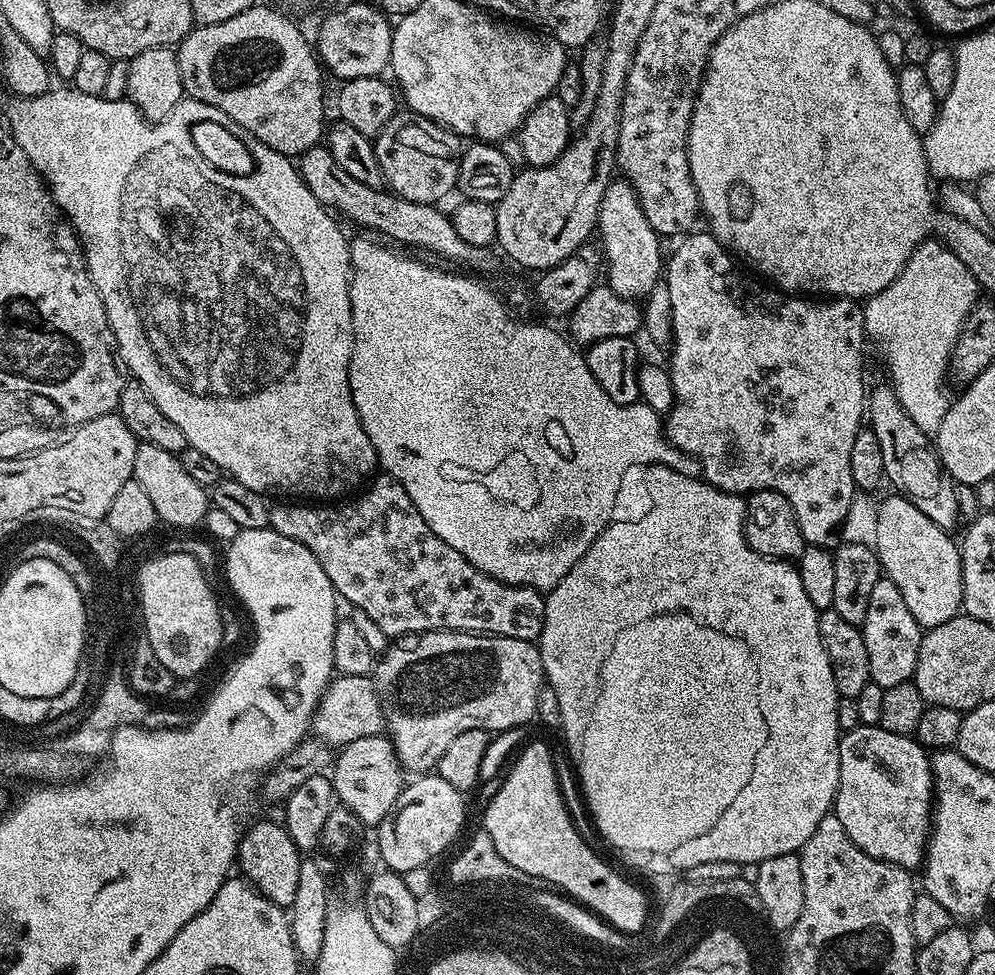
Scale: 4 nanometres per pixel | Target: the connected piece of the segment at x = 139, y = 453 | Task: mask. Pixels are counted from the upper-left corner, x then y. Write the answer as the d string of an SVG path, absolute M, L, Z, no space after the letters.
M140 442L134 454L132 479L137 480L146 489L152 499L157 521L169 524L172 528L192 528L203 525L204 515L210 507L209 489L203 488L190 474L186 474L179 455L170 450L161 450L158 446Z

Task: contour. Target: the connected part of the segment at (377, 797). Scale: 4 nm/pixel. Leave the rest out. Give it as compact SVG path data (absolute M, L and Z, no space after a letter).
M381 734L370 738L358 738L354 742L343 745L330 769L330 779L335 799L341 805L353 811L364 826L370 826L370 824L378 826L392 813L398 794L404 789L406 773L400 767L400 760L396 757L391 739L387 735Z

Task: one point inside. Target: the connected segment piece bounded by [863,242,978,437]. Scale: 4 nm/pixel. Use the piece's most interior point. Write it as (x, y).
(916, 322)

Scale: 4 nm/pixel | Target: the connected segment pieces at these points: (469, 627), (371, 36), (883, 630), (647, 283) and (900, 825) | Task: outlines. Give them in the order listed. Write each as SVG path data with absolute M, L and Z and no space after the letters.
M387 474L373 475L370 483L363 491L343 502L316 502L311 506L304 502L280 502L277 504L280 505L277 508L275 505L269 511L268 527L286 538L294 538L298 542L302 542L306 546L306 550L310 550L310 554L314 554L314 558L318 558L318 566L322 566L322 570L326 570L326 578L330 578L332 589L336 591L337 597L343 603L345 600L348 606L362 610L366 614L366 618L370 618L370 622L374 622L378 626L378 630L382 630L382 634L386 634L389 638L419 636L422 632L443 630L445 632L478 632L489 636L539 641L540 631L544 625L545 593L530 586L503 584L498 578L490 578L490 574L482 574L482 570L478 570L470 562L466 562L466 558L462 558L462 554L458 554L458 550L454 550L454 546L442 542L442 538L438 538L438 534L434 534L434 530L430 530L430 526L426 526L426 518L422 518L422 514L418 514L418 506L414 506L414 502L410 502L410 494L406 494L402 482L398 482L392 476Z
M375 3L348 4L321 22L320 33L314 36L314 47L321 65L329 73L332 71L337 81L380 76L392 59L392 29L389 17Z
M881 578L874 585L862 631L866 642L866 654L870 658L871 683L885 689L909 683L915 677L918 650L922 646L924 632L914 618L914 614L910 614L910 606L906 606L906 598L902 598L902 590L898 590L898 586L894 586L892 580Z
M616 178L608 185L606 194L602 194L596 226L600 244L604 247L604 256L608 259L607 287L627 300L643 301L662 280L662 237L656 233L654 226L650 226L638 202L638 194L627 180Z
M861 724L859 728L843 733L840 737L840 781L836 791L834 815L838 818L838 822L842 822L842 830L846 830L846 834L850 834L850 838L854 843L866 854L870 854L870 858L881 860L887 864L893 864L899 868L919 869L923 865L928 850L930 833L934 823L934 785L932 783L932 761L929 753L912 736L890 734L890 730L879 726L872 727Z

